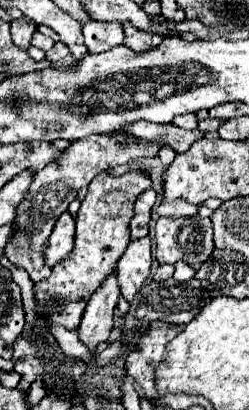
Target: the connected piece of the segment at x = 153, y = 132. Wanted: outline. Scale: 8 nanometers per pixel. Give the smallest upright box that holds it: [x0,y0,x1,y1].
[125,122,203,152]

